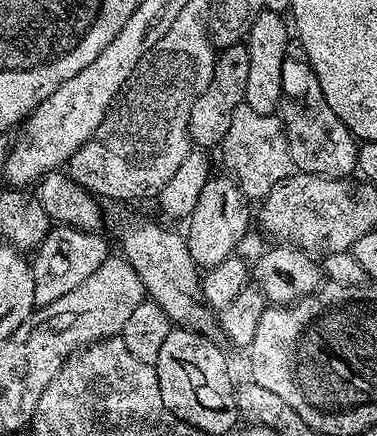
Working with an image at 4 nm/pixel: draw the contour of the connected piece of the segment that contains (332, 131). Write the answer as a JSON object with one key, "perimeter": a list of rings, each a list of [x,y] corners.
{"perimeter":[[[296,39],[290,40],[283,59],[279,116],[287,135],[287,147],[291,147],[291,159],[300,172],[320,177],[347,178],[357,173],[358,138],[353,136],[343,119],[331,111],[327,99],[323,99],[323,87],[319,87],[319,79],[315,79],[315,71],[305,58],[300,41]]]}

